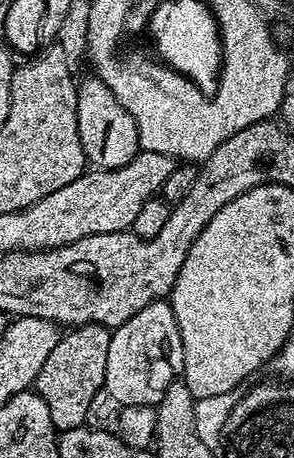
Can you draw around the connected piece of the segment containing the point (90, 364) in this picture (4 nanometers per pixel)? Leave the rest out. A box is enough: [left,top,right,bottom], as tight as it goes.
[34,325,112,430]

